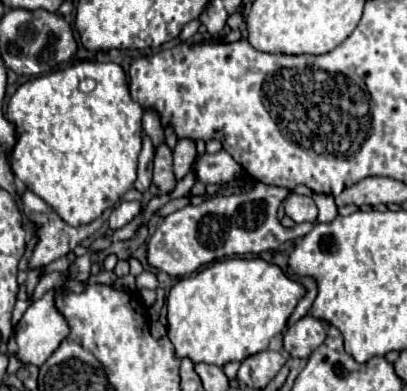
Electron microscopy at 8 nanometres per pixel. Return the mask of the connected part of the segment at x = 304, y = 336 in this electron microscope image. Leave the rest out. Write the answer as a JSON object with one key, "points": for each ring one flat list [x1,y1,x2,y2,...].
{"points":[[307,314,285,332,283,350,289,352,293,358,309,358,311,352,323,344,325,336,325,322]]}

